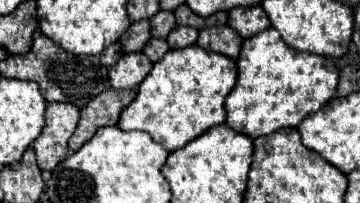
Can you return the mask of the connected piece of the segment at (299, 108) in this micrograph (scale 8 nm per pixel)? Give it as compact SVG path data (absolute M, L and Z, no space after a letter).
M274 27L246 39L236 63L238 83L226 99L226 125L252 139L284 127L296 129L306 115L322 109L336 93L338 69L334 61L292 49Z

